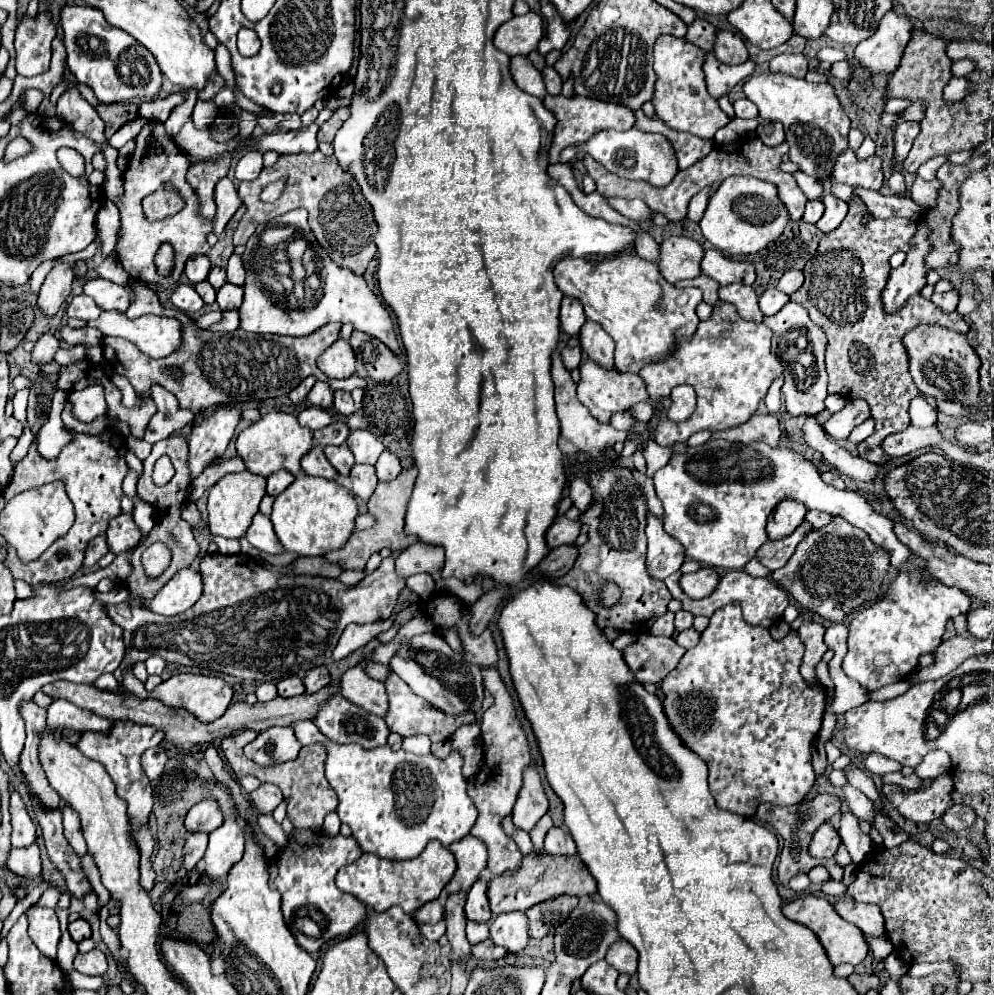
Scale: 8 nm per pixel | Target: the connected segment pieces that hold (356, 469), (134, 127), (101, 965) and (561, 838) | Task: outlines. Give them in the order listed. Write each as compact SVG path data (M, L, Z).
M355 464L351 470L351 490L355 492L355 496L369 500L371 494L375 492L377 486L377 476L375 476L375 468L369 464Z
M135 118L135 120L127 122L125 126L121 126L121 128L111 136L111 144L119 150L125 142L137 138L137 134L139 134L139 130L145 126L145 122L147 122L147 118Z
M93 948L87 954L75 956L75 970L87 976L103 976L107 972L107 958L101 950Z
M551 828L545 836L545 852L553 856L575 856L577 846L571 838L571 834L563 828Z

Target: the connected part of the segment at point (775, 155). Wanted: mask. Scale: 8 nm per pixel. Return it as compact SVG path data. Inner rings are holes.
M741 138L733 144L725 144L725 146L715 146L705 158L701 158L697 164L693 164L691 168L687 170L679 170L677 176L673 178L673 182L669 186L665 186L665 190L657 190L645 182L629 182L625 178L619 178L611 172L607 172L595 158L585 158L583 164L587 166L587 172L589 176L595 180L597 184L597 192L607 196L607 198L641 198L651 210L655 212L661 212L665 214L671 222L681 222L685 220L687 216L687 208L689 208L689 200L705 186L711 186L713 190L729 176L753 176L753 178L759 178L759 180L765 180L765 182L773 182L779 190L779 198L783 200L783 204L787 206L789 210L789 216L791 220L801 220L803 216L803 210L805 210L805 204L807 204L807 196L801 192L801 188L797 186L797 182L793 180L791 174L783 174L779 172L779 162L783 158L783 154L787 152L789 146L781 144L781 146L775 146L775 148L769 148L765 146L759 138L751 140L751 138Z

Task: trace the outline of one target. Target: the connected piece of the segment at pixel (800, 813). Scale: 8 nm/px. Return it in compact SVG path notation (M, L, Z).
M817 794L811 800L803 800L799 804L793 806L775 806L775 804L761 804L757 808L755 818L767 826L771 826L773 830L777 830L777 834L783 838L783 850L781 850L781 860L779 860L779 882L783 886L789 884L789 880L799 874L799 872L809 872L813 866L825 866L831 874L833 880L843 880L843 868L833 860L833 858L813 858L809 854L809 842L811 836L815 834L815 830L829 820L835 812L839 812L841 808L841 800L837 796L831 794Z

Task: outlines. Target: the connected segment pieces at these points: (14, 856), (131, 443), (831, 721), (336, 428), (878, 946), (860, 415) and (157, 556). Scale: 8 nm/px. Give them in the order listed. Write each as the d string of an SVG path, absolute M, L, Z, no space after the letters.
M37 844L29 848L11 848L9 860L7 860L9 870L15 874L21 874L25 878L39 878L41 876L41 858L39 858L39 848Z
M133 434L127 436L127 446L135 452L135 456L137 456L139 460L145 460L145 456L149 456L149 452L151 452L151 444L145 442L143 438L135 438Z
M827 712L823 716L823 724L821 724L821 730L819 730L819 738L821 740L831 740L831 734L833 734L833 728L835 728L835 714L833 712Z
M333 422L321 430L313 432L313 440L317 446L329 446L329 444L343 444L349 438L349 428L345 422Z
M879 936L879 938L873 938L873 940L869 940L869 946L871 946L871 950L873 950L873 956L877 958L877 960L885 960L891 952L893 952L893 948L891 948L891 942L887 940L887 936Z
M861 398L847 400L843 410L831 414L831 418L823 424L823 428L831 438L845 440L845 438L849 438L849 432L855 426L859 426L861 422L865 422L869 418L871 418L871 410L865 400L861 400Z
M155 543L145 550L141 560L149 576L159 576L165 570L165 566L169 566L171 554L165 544Z

